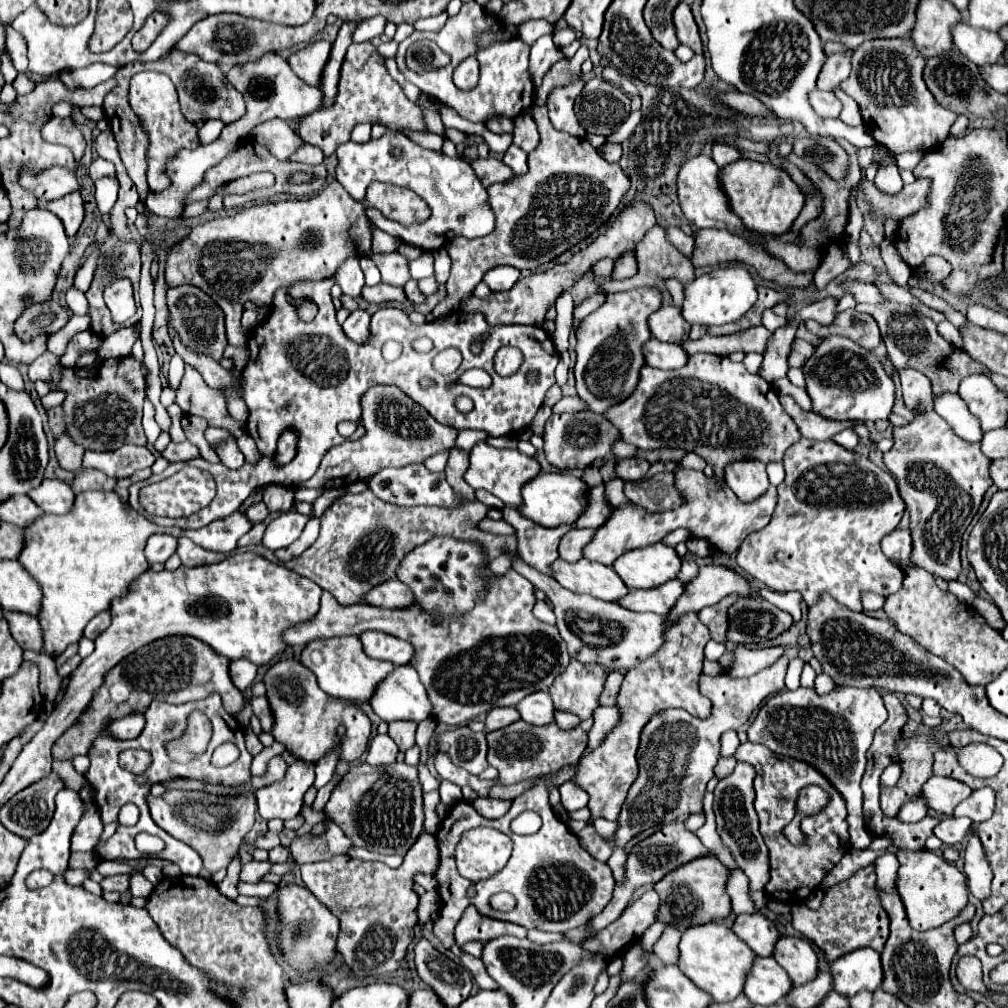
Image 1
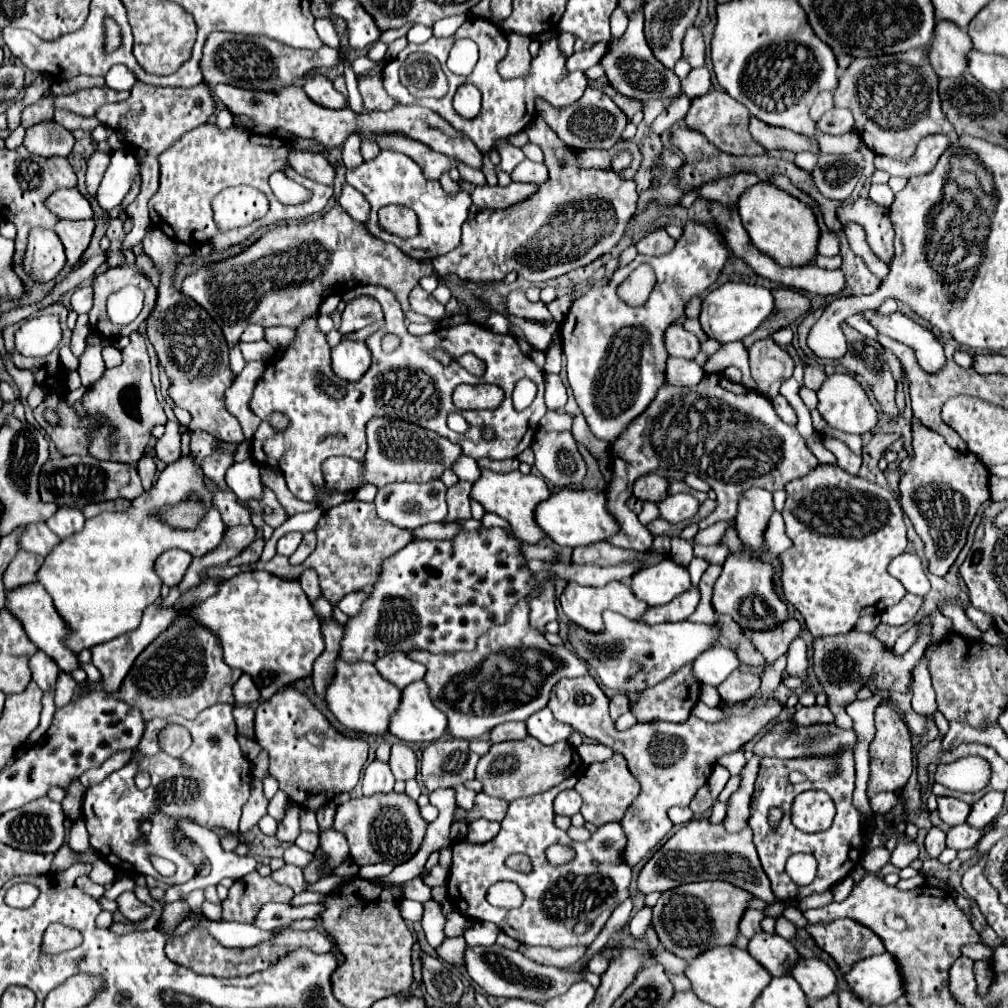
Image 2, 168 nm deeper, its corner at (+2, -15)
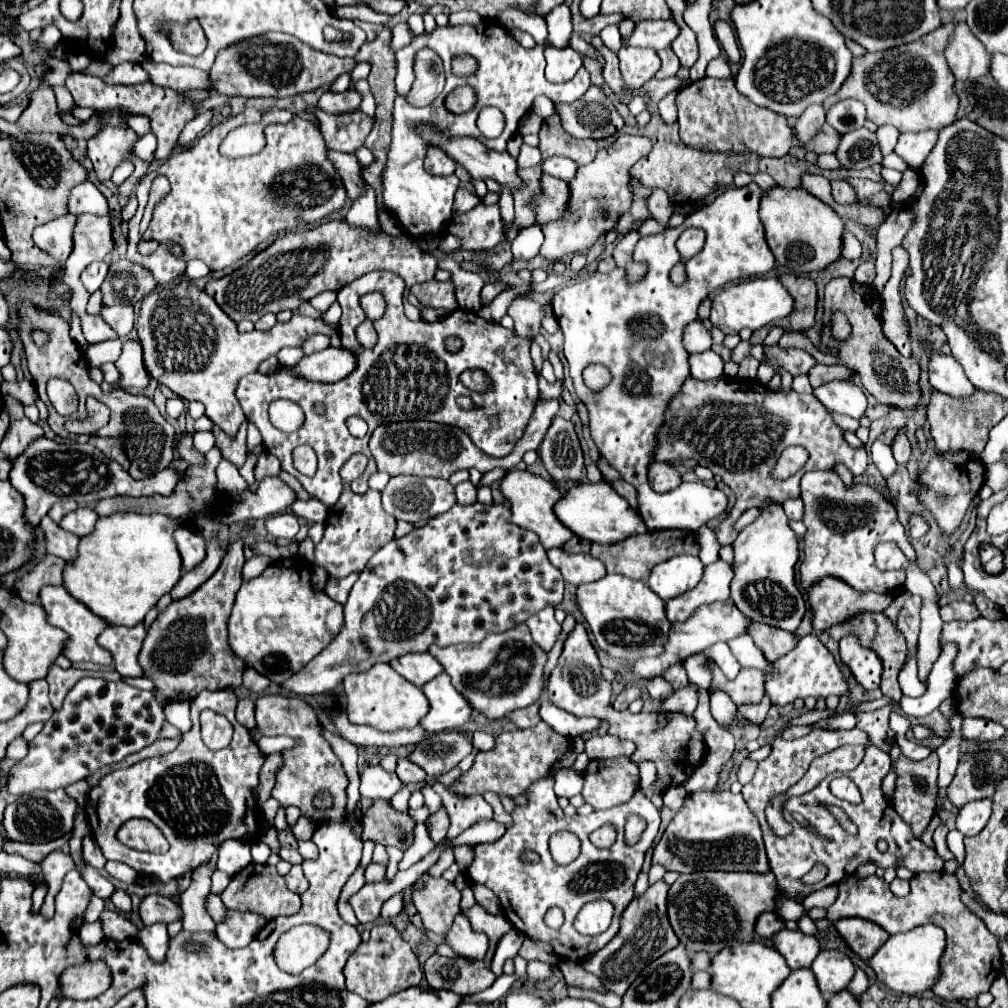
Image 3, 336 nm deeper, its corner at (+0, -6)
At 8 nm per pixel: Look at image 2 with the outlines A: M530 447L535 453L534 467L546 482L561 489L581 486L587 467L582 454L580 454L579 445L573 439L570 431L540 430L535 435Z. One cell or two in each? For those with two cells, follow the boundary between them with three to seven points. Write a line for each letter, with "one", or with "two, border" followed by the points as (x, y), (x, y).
A: one

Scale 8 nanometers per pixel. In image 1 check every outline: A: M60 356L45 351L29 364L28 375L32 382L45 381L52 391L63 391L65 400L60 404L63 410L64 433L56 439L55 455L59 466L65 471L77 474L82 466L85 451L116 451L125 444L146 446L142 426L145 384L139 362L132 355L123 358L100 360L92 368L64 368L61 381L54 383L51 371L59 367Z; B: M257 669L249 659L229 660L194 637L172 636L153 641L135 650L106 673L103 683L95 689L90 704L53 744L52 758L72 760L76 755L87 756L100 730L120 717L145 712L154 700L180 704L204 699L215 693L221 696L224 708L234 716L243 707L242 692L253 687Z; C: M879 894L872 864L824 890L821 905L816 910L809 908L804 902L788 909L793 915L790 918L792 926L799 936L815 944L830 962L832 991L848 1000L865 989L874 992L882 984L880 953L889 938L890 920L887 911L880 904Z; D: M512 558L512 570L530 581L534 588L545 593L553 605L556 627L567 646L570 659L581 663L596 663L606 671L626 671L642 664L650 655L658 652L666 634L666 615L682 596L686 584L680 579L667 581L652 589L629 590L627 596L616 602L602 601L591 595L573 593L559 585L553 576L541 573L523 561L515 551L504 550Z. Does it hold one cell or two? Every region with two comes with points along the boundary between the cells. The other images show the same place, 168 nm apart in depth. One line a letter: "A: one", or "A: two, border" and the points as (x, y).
A: two, border (63, 433), (74, 442), (84, 451)
B: two, border (230, 660), (228, 664), (230, 680), (242, 691)
C: two, border (879, 954), (869, 946), (862, 946), (846, 952), (830, 962)
D: two, border (615, 602), (636, 612), (648, 611), (665, 616)

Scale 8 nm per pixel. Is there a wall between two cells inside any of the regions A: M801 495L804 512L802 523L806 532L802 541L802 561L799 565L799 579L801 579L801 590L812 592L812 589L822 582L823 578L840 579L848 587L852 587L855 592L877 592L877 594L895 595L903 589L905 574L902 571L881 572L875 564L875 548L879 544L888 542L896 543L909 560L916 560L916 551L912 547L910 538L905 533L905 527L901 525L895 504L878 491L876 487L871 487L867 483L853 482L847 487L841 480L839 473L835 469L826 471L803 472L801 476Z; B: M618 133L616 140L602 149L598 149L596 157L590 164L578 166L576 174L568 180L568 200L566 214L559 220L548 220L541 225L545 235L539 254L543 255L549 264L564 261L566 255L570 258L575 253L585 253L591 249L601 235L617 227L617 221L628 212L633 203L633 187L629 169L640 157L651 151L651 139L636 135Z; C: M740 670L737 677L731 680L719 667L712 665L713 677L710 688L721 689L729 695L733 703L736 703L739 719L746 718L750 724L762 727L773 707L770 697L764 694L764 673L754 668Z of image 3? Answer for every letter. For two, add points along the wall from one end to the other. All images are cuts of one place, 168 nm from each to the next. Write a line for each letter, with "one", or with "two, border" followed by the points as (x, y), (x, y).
A: one
B: one
C: two, border (764, 694), (756, 702), (739, 703), (736, 705)

